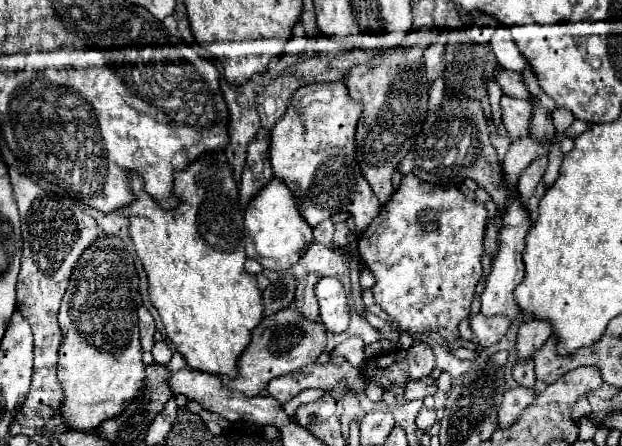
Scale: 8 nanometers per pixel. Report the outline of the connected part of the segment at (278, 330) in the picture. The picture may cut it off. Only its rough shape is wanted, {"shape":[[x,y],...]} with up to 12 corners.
{"shape":[[296,307],[254,329],[236,379],[254,397],[326,351],[324,325]]}

